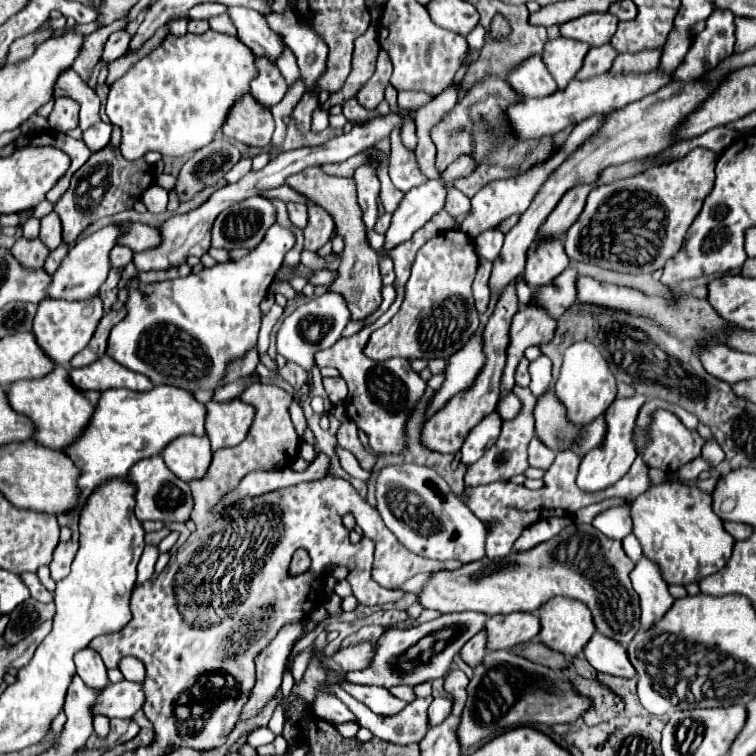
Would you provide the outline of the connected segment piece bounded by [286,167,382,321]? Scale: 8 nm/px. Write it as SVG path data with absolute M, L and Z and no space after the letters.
M308 167L300 173L290 175L290 179L286 179L286 183L294 191L306 195L308 199L312 199L316 205L324 207L332 215L332 219L338 227L338 235L344 237L346 247L342 251L338 277L330 285L328 291L340 293L344 297L346 307L350 309L350 321L362 321L364 317L372 315L382 303L382 279L380 279L380 271L378 271L378 253L366 243L366 229L364 229L362 213L360 213L360 207L356 201L354 179L332 177L332 175L326 175L320 167Z

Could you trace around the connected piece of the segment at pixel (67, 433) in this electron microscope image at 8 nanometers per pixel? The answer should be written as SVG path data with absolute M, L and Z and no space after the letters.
M54 367L42 379L16 381L6 389L10 407L14 407L14 411L26 415L34 423L32 439L58 451L70 445L84 431L84 425L86 421L90 421L90 415L94 413L94 407L98 403L98 395L98 391L78 391L76 387L72 387L66 367Z

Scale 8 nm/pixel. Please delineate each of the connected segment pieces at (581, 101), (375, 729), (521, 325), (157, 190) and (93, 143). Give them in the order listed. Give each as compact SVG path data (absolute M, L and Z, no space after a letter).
M658 67L648 71L648 73L618 73L612 75L602 73L598 77L590 77L590 79L572 79L568 83L568 87L564 91L556 91L550 97L542 97L542 99L524 99L514 107L508 107L508 119L512 125L512 131L518 137L530 139L530 137L542 137L542 135L554 135L558 131L562 131L568 125L578 125L580 121L592 117L592 115L604 115L610 113L614 109L622 109L628 103L634 103L654 91L658 91L660 87L672 83L674 73L668 71L660 71Z
M330 683L330 693L334 693L354 715L358 717L360 725L370 729L378 739L394 743L394 745L410 745L420 743L428 731L428 705L432 697L416 699L406 705L402 715L394 715L390 719L382 719L382 715L374 715L368 711L366 705L358 703L354 697L346 695L346 691L338 683Z
M536 303L514 315L510 329L510 345L506 351L508 361L502 375L502 395L506 395L514 387L514 371L520 359L524 357L524 351L530 345L542 345L552 341L554 333L556 333L556 319L550 317L548 311Z
M154 183L150 189L144 191L142 203L146 205L146 209L150 213L162 213L162 211L166 211L166 205L168 205L168 191Z
M100 121L100 123L92 125L92 127L84 133L84 143L88 145L88 149L90 149L92 153L96 153L96 151L104 149L104 147L110 143L110 135L112 135L112 125Z

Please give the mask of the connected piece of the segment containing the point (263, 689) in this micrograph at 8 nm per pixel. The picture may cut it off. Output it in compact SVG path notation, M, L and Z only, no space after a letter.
M294 623L290 627L284 627L276 635L276 639L270 643L270 647L266 647L266 651L262 651L262 655L258 655L256 685L250 693L248 703L242 707L238 721L248 721L248 719L256 717L276 697L276 693L282 685L282 673L284 673L290 649L292 649L294 641L298 639L298 635L302 633L302 625L304 623Z

